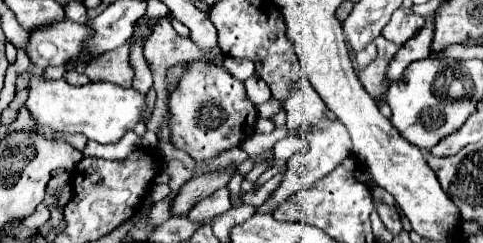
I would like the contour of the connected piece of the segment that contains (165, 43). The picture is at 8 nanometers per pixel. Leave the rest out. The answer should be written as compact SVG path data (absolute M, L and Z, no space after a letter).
M158 21L153 33L149 36L144 45L143 54L148 63L150 63L150 71L152 71L152 77L154 77L154 89L156 89L156 93L158 93L156 105L154 105L154 109L152 109L152 117L150 117L150 121L146 123L146 127L148 127L152 133L158 135L160 125L162 125L166 113L168 113L168 91L166 91L166 85L164 85L164 69L168 69L168 65L176 65L176 63L184 63L184 61L212 60L223 55L223 52L220 46L217 45L207 53L201 50L197 45L194 45L192 39L180 37L180 35L174 31L174 27L172 27L170 21Z

